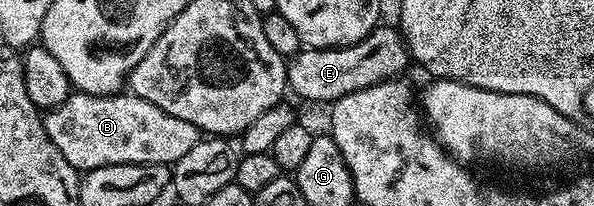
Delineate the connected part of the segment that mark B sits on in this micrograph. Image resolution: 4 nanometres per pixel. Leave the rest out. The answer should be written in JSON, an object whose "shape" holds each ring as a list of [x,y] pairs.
{"shape":[[[122,91],[112,97],[97,97],[71,92],[60,107],[44,117],[48,139],[56,143],[56,151],[68,159],[74,169],[85,171],[109,165],[169,165],[192,151],[200,139],[200,131],[168,111],[160,111],[148,99],[140,99]]]}

